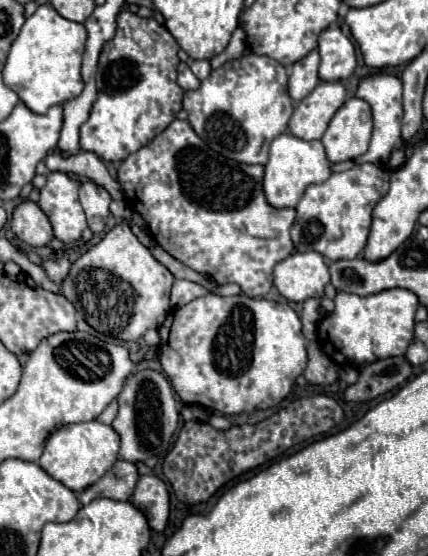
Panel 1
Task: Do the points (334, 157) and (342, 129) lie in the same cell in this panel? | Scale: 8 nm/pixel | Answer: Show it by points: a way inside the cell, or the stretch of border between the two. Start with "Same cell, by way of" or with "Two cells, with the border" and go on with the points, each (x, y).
Same cell, by way of (336, 147)

